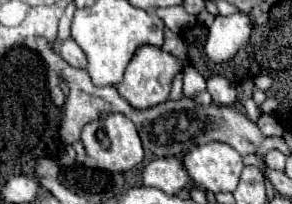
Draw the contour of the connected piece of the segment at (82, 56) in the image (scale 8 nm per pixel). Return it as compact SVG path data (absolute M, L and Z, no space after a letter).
M66 39L66 41L62 43L62 47L60 47L60 57L62 57L68 65L72 65L72 67L76 67L76 69L86 69L86 67L88 67L86 53L78 47L78 43L76 43L74 39Z

